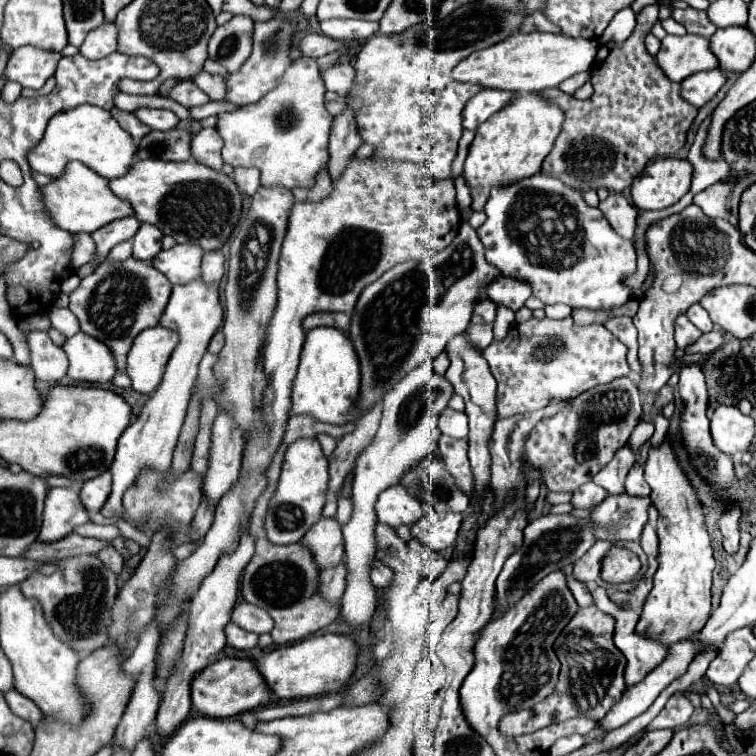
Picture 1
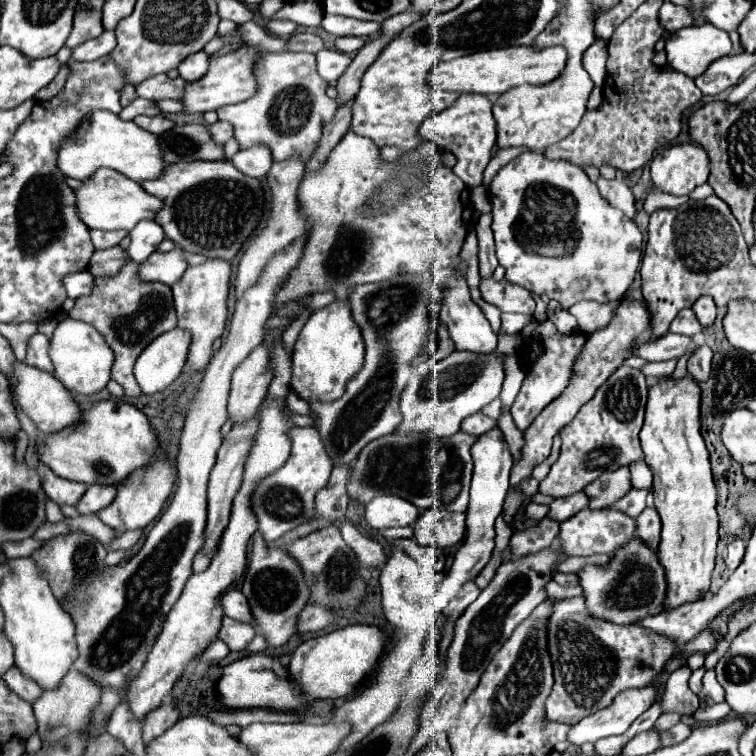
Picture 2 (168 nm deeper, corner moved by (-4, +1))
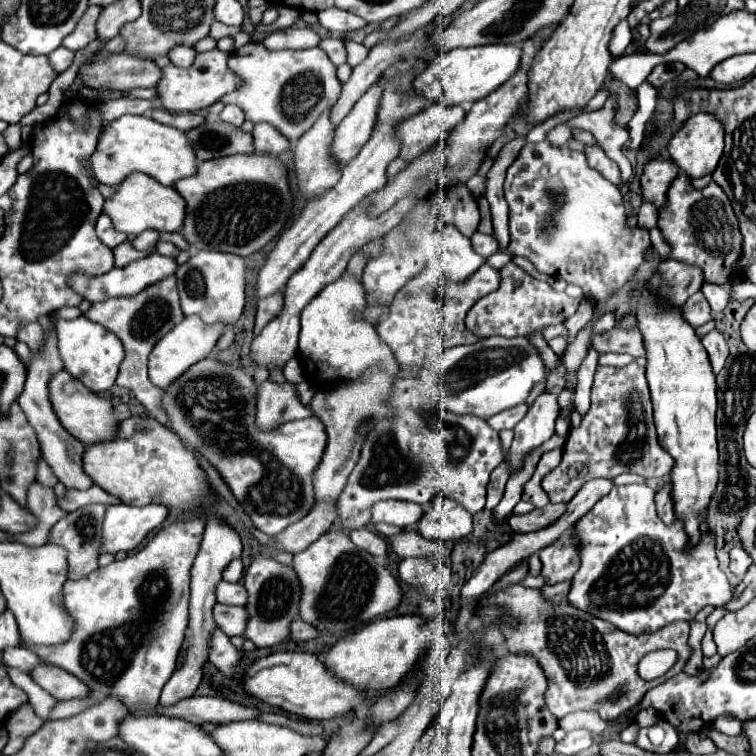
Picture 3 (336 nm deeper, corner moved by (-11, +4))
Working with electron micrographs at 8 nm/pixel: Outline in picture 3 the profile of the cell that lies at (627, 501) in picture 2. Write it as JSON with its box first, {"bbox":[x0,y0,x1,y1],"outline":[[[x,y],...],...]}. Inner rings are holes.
{"bbox":[567,485,733,633],"outline":[[[647,485],[613,487],[585,517],[579,519],[575,527],[575,535],[581,539],[581,567],[573,577],[567,601],[627,633],[657,631],[673,621],[691,621],[703,607],[721,605],[733,597],[733,587],[729,585],[727,575],[719,569],[709,527],[703,525],[701,543],[695,549],[685,551],[687,535],[683,531],[683,523],[679,527],[665,527],[655,513],[653,497],[655,491]]]}

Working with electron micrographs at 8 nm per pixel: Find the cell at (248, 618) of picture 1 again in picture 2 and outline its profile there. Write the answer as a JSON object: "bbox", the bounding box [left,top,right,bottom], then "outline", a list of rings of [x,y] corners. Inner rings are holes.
{"bbox":[220,588,252,624],"outline":[[[236,588],[228,590],[222,598],[220,598],[220,604],[224,608],[224,614],[228,618],[234,618],[234,620],[240,620],[240,622],[250,622],[252,624],[252,614],[250,614],[250,608],[248,608],[248,602],[244,600],[244,594]]]}

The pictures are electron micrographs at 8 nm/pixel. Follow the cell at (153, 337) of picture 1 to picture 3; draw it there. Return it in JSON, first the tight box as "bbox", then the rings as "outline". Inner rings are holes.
{"bbox":[149,315,223,389],"outline":[[[197,315],[185,317],[177,327],[173,327],[163,339],[159,339],[159,343],[153,347],[151,355],[149,355],[149,377],[151,383],[167,389],[171,385],[171,381],[179,379],[181,373],[185,373],[191,365],[195,365],[197,361],[209,357],[209,353],[213,351],[219,335],[223,333],[223,325],[205,325]]]}

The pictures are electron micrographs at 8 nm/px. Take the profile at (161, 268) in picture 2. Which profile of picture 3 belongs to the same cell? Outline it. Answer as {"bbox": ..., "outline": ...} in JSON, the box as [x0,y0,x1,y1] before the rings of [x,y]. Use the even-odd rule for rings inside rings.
{"bbox":[71,251,177,303],"outline":[[[157,251],[123,267],[123,269],[111,269],[109,273],[103,273],[99,277],[83,277],[83,273],[73,273],[71,275],[71,289],[75,289],[83,299],[95,303],[95,301],[105,301],[109,297],[123,297],[123,295],[135,295],[139,291],[143,291],[145,287],[173,275],[177,269],[177,261],[171,259],[171,257],[165,257],[165,255],[159,255]]]}

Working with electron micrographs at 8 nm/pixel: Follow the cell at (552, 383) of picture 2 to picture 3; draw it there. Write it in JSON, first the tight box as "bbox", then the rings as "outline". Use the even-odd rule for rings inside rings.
{"bbox":[509,391,559,471],"outline":[[[543,391],[535,401],[533,405],[529,407],[527,415],[515,425],[515,439],[511,443],[511,449],[509,449],[509,463],[511,463],[511,471],[515,471],[523,457],[539,447],[543,441],[547,441],[555,429],[555,419],[559,415],[559,407],[557,407],[557,397],[553,393],[547,393]]]}

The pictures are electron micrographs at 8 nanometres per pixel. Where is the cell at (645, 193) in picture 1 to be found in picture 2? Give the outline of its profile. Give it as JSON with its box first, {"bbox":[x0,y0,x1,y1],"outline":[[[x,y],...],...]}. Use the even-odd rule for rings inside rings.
{"bbox":[650,142,710,196],"outline":[[[672,142],[658,150],[650,164],[654,186],[674,196],[686,196],[710,174],[708,152],[696,142]]]}

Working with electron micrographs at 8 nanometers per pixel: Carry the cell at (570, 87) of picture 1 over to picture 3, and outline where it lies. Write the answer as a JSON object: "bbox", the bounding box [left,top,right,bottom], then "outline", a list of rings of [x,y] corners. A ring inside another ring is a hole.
{"bbox":[609,19,631,59],"outline":[[[625,19],[615,27],[613,37],[609,41],[609,51],[611,51],[613,59],[621,57],[625,53],[629,43],[631,43],[631,31],[629,31],[629,25],[627,25],[627,20]]]}

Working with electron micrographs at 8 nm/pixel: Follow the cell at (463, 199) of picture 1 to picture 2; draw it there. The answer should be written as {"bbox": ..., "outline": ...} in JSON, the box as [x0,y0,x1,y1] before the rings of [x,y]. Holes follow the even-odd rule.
{"bbox":[418,94,496,188],"outline":[[[460,94],[454,106],[428,116],[418,128],[418,134],[422,136],[422,140],[436,142],[448,148],[452,154],[456,154],[458,160],[458,166],[454,166],[456,176],[460,176],[464,184],[468,184],[468,188],[474,188],[482,182],[482,172],[490,162],[492,148],[496,144],[496,121],[492,113],[492,102],[486,96]]]}

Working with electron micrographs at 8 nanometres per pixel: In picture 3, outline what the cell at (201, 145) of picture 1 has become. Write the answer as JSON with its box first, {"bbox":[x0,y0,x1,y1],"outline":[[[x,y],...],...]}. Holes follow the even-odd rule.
{"bbox":[221,105,245,127],"outline":[[[227,105],[221,113],[221,121],[229,123],[229,125],[235,125],[235,127],[241,127],[245,117],[243,117],[243,111],[237,105]]]}

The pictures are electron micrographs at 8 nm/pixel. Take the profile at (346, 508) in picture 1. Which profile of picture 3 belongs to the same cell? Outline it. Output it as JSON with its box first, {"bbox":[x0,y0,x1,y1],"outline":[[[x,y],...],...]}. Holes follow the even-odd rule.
{"bbox":[349,529,387,557],"outline":[[[355,529],[355,531],[349,533],[349,537],[359,549],[363,549],[363,551],[375,555],[375,557],[385,557],[387,555],[385,539],[377,533],[369,531],[369,529]]]}

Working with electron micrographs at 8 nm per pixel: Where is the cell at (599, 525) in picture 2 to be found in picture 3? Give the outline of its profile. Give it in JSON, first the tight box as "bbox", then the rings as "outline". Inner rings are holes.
{"bbox":[539,531,579,585],"outline":[[[571,531],[563,533],[555,545],[539,551],[543,561],[543,575],[549,579],[549,585],[571,579],[575,569],[579,569],[579,549],[575,549],[575,537]]]}

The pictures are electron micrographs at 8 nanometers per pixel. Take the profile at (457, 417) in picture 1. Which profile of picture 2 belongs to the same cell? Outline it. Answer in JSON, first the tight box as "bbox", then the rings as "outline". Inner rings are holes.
{"bbox":[462,414,498,436],"outline":[[[476,414],[476,416],[470,416],[468,420],[464,420],[462,424],[462,430],[470,432],[470,434],[476,434],[476,436],[482,436],[484,432],[490,432],[492,428],[498,428],[498,420],[490,418],[490,416],[484,416],[484,414]]]}

